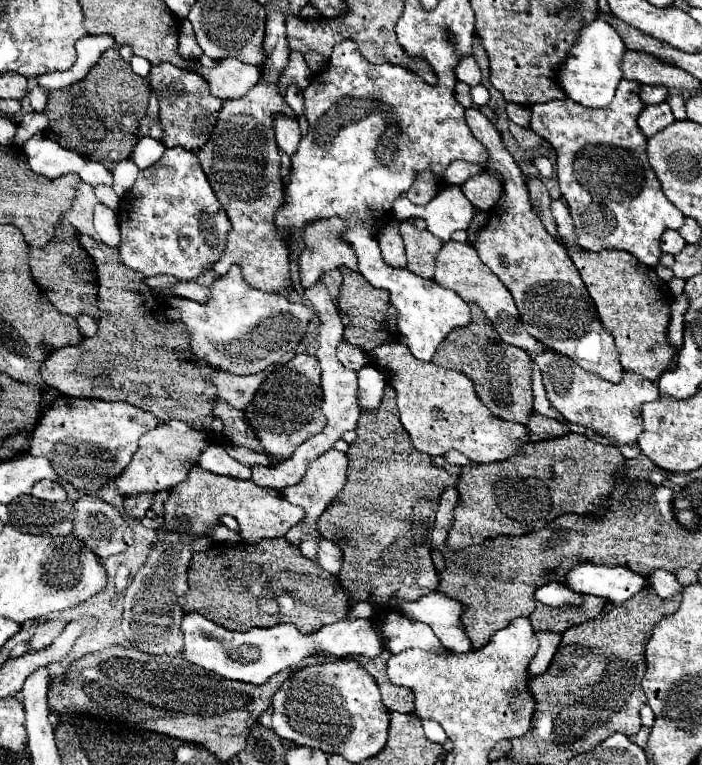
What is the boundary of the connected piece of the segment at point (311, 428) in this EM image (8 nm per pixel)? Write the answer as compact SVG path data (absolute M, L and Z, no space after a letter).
M299 353L295 355L287 365L277 367L271 375L269 375L269 367L265 369L267 377L261 383L261 387L257 389L253 401L249 403L247 409L241 409L247 415L249 425L255 429L255 433L261 439L261 445L269 451L269 445L275 445L277 451L295 451L307 437L321 433L321 429L325 427L325 417L321 413L321 367L317 357L307 355L307 353Z

